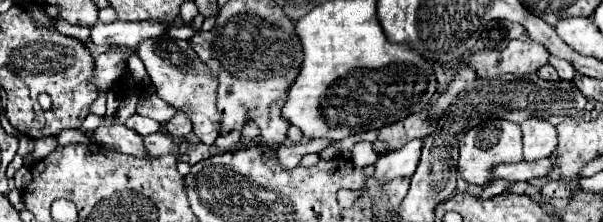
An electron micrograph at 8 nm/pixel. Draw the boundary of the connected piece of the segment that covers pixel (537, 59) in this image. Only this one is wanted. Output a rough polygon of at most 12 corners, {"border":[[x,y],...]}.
{"border":[[513,41],[467,59],[479,77],[525,77],[547,61],[537,41]]}

